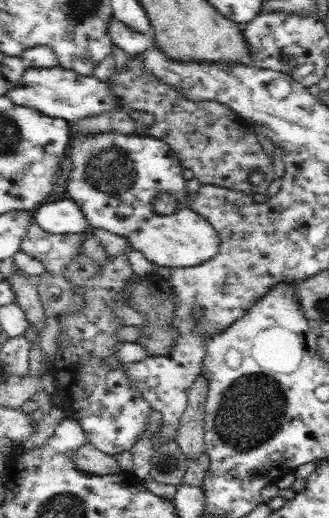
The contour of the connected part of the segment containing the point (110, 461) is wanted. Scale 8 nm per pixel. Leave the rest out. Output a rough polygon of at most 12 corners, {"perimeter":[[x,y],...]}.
{"perimeter":[[89,442],[73,455],[76,467],[96,475],[118,474],[116,456]]}

